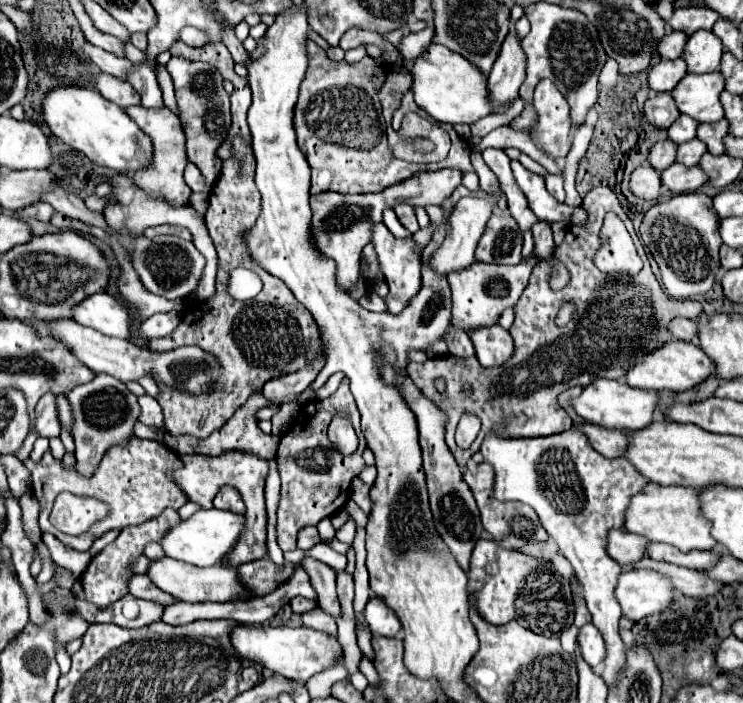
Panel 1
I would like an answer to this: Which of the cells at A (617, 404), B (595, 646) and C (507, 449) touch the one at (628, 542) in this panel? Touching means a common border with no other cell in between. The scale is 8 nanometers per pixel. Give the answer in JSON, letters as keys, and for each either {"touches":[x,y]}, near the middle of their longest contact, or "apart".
{"A":"apart","B":"apart","C":{"touches":[607,552]}}

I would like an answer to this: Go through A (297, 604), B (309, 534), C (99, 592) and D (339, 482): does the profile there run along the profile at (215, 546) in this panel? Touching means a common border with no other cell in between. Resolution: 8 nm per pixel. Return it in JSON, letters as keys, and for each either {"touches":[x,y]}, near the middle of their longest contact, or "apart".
{"A":"apart","B":"apart","C":{"touches":[169,528]},"D":"apart"}

